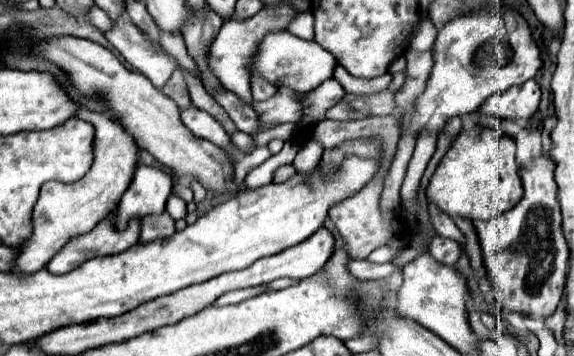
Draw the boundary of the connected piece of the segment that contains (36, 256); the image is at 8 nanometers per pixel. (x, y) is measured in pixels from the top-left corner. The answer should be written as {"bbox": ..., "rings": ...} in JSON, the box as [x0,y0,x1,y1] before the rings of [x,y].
{"bbox":[16,109,138,272],"rings":[[[80,109],[76,112],[77,118],[84,118],[94,124],[96,128],[96,142],[94,142],[94,164],[88,170],[88,174],[74,182],[74,184],[62,184],[62,182],[46,182],[40,190],[40,198],[34,206],[32,222],[34,222],[34,234],[28,242],[20,246],[24,254],[20,254],[20,266],[16,266],[18,272],[36,272],[44,268],[60,250],[62,246],[82,234],[88,234],[98,222],[102,222],[108,214],[112,214],[126,192],[126,188],[132,182],[132,174],[138,166],[138,144],[134,142],[132,134],[122,128],[122,124],[102,112],[88,112]]]}

